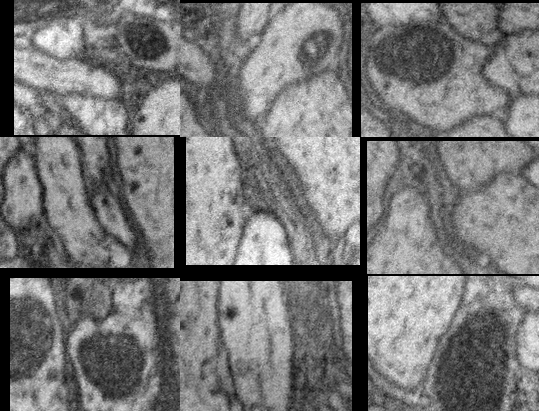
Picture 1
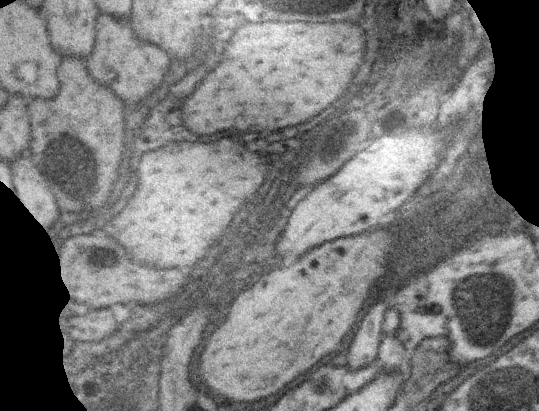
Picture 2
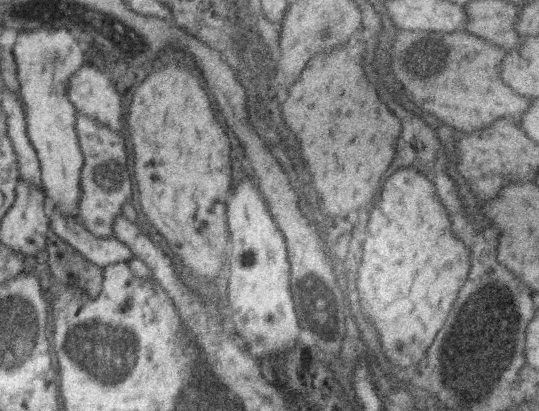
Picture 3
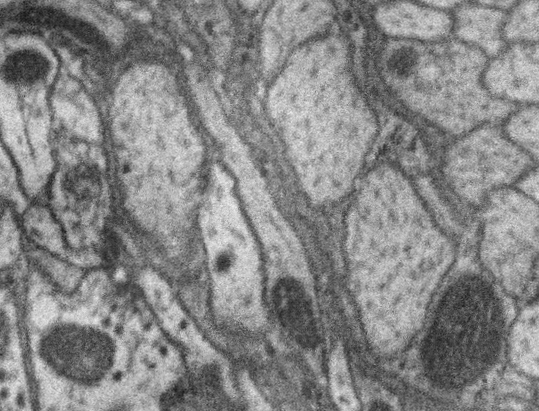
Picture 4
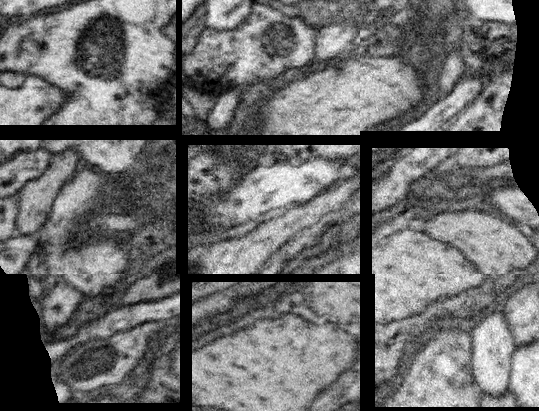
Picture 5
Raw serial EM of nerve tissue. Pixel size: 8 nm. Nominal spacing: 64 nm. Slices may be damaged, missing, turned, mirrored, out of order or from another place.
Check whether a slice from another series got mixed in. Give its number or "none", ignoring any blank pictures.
none

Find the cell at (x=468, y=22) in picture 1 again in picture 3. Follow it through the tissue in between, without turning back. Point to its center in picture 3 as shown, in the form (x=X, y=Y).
(x=490, y=18)

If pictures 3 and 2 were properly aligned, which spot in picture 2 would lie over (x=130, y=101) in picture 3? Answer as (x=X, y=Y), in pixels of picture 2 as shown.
(x=247, y=401)

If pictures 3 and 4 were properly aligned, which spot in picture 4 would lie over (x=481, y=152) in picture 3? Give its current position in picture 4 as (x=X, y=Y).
(x=456, y=154)

